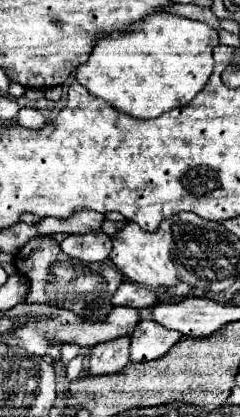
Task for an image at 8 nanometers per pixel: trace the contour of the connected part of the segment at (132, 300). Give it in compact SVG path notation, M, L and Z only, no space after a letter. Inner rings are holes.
M121 283L119 289L115 291L115 295L111 297L111 305L127 305L127 307L135 307L135 309L143 309L143 307L151 307L155 305L155 293L149 291L147 287L139 287L137 283Z

